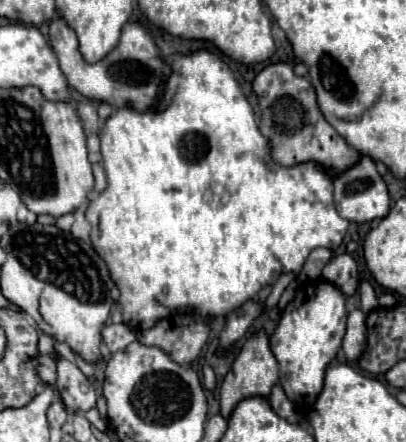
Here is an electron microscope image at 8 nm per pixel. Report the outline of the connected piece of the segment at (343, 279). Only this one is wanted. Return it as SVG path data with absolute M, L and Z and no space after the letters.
M344 252L344 254L336 254L332 256L332 260L324 266L322 278L336 284L346 296L356 292L358 286L358 266L356 260Z

